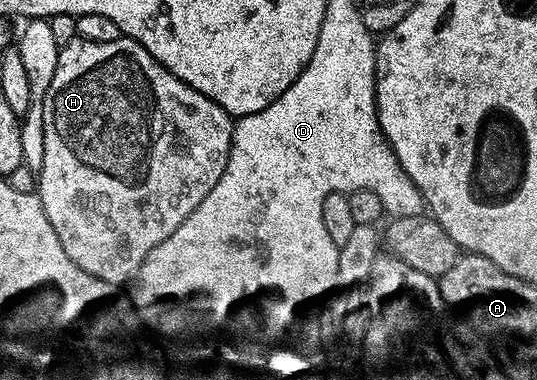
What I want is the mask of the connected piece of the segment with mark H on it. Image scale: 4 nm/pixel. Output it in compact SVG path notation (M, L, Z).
M123 35L110 43L94 43L76 36L70 43L59 46L54 79L44 95L43 103L45 154L38 174L38 196L46 211L46 219L50 219L50 227L54 227L54 235L62 243L66 255L70 255L70 259L74 259L86 275L94 275L94 279L102 279L117 287L127 286L135 277L138 267L142 267L146 255L150 255L162 239L170 239L170 235L182 227L182 219L186 219L186 215L190 215L190 211L194 211L194 207L210 195L214 183L222 179L222 171L226 171L226 163L230 159L234 118L231 113L218 107L218 103L194 91L194 87L182 83L182 79L162 67L162 63L158 63L154 55L150 55L150 51L146 51L146 47L139 45L133 37Z

